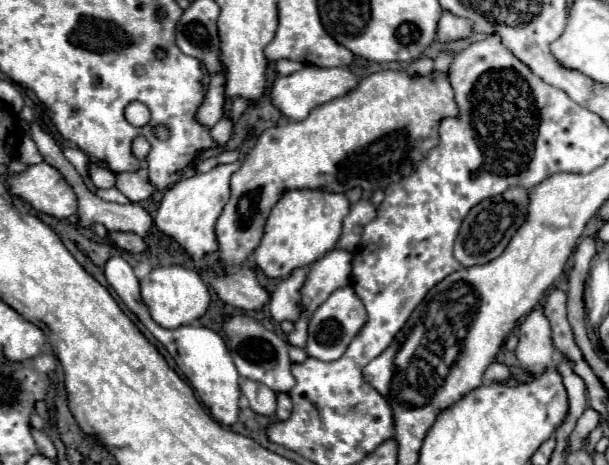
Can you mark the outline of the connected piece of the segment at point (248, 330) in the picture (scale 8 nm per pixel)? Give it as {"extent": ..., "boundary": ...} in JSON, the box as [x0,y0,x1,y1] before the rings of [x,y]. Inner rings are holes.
{"extent":[222,314,294,392],"boundary":[[[226,314],[222,328],[230,340],[230,354],[242,378],[258,380],[272,388],[274,392],[288,392],[294,386],[294,376],[290,374],[290,358],[288,358],[288,342],[278,334],[266,330],[262,322],[248,314]]]}

